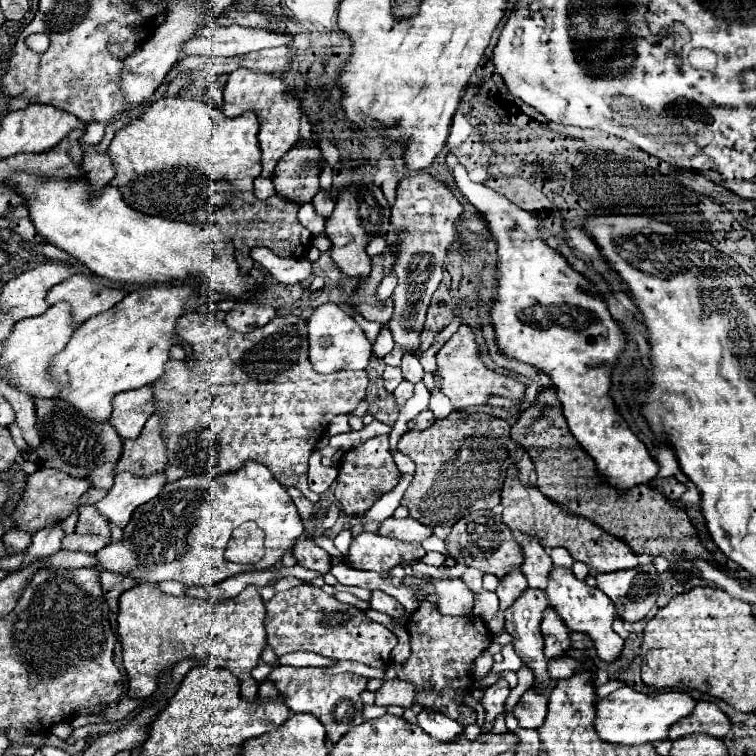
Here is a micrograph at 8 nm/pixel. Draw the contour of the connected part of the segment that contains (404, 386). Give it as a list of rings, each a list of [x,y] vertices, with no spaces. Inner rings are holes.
[[[402,381],[402,383],[396,387],[396,391],[394,391],[396,405],[398,405],[398,407],[402,407],[402,405],[412,397],[412,393],[414,393],[414,385],[412,385],[412,383],[408,383],[408,381]]]

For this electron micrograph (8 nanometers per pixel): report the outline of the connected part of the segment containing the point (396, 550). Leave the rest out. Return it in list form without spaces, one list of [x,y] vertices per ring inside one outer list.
[[[360,533],[352,539],[348,553],[342,555],[342,561],[354,569],[388,573],[396,565],[424,557],[424,553],[426,551],[420,543],[404,543],[378,533]]]

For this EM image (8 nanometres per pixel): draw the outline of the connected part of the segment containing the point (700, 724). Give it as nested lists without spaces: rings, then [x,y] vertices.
[[[700,701],[696,705],[696,709],[692,711],[692,715],[688,715],[688,719],[680,719],[680,723],[676,723],[676,727],[672,727],[672,731],[668,731],[668,739],[676,741],[676,739],[692,735],[692,733],[704,733],[704,735],[710,735],[716,739],[724,739],[726,733],[730,733],[730,731],[732,731],[732,723],[718,709],[718,705]]]

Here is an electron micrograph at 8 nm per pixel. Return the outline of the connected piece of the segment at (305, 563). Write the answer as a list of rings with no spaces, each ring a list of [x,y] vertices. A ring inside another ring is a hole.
[[[300,539],[294,547],[294,559],[300,567],[318,571],[322,577],[330,571],[330,555],[320,549],[314,539]]]

